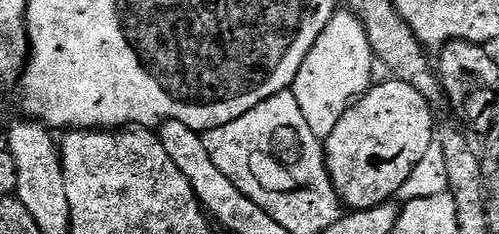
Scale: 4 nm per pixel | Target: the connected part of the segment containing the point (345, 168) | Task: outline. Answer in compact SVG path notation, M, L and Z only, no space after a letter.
M395 79L373 84L363 97L356 98L348 106L342 119L338 119L338 127L334 127L326 139L326 160L334 191L349 210L372 209L375 205L391 202L392 196L395 198L399 194L434 139L432 117L434 110L429 107L428 101L422 99L414 87Z

